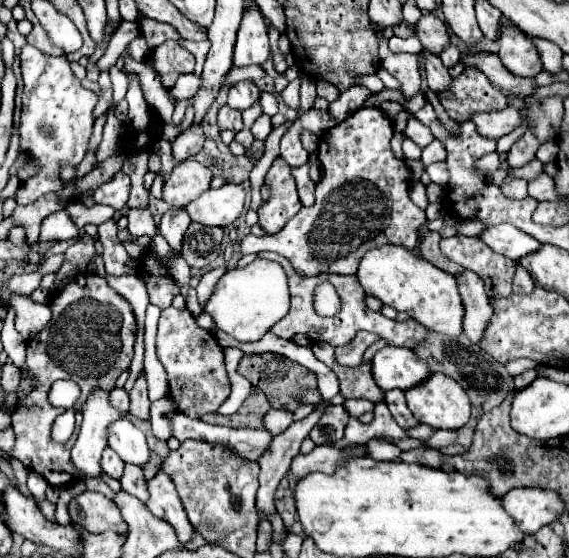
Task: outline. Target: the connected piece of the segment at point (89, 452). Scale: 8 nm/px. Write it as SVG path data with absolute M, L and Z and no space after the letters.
M103 389L89 393L79 411L83 415L83 423L77 443L71 451L71 459L75 467L83 471L81 479L87 479L101 473L99 461L103 449L107 447L107 429L111 423L123 417L123 413L109 403L109 391L103 393Z

